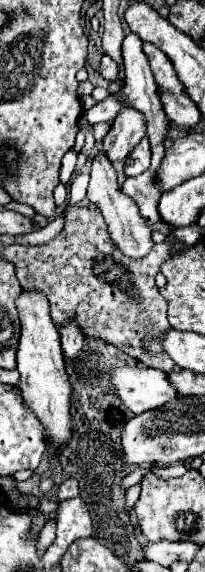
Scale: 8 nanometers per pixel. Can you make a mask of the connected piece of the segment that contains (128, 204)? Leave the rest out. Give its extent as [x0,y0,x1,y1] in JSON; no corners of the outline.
[88,153,152,259]

